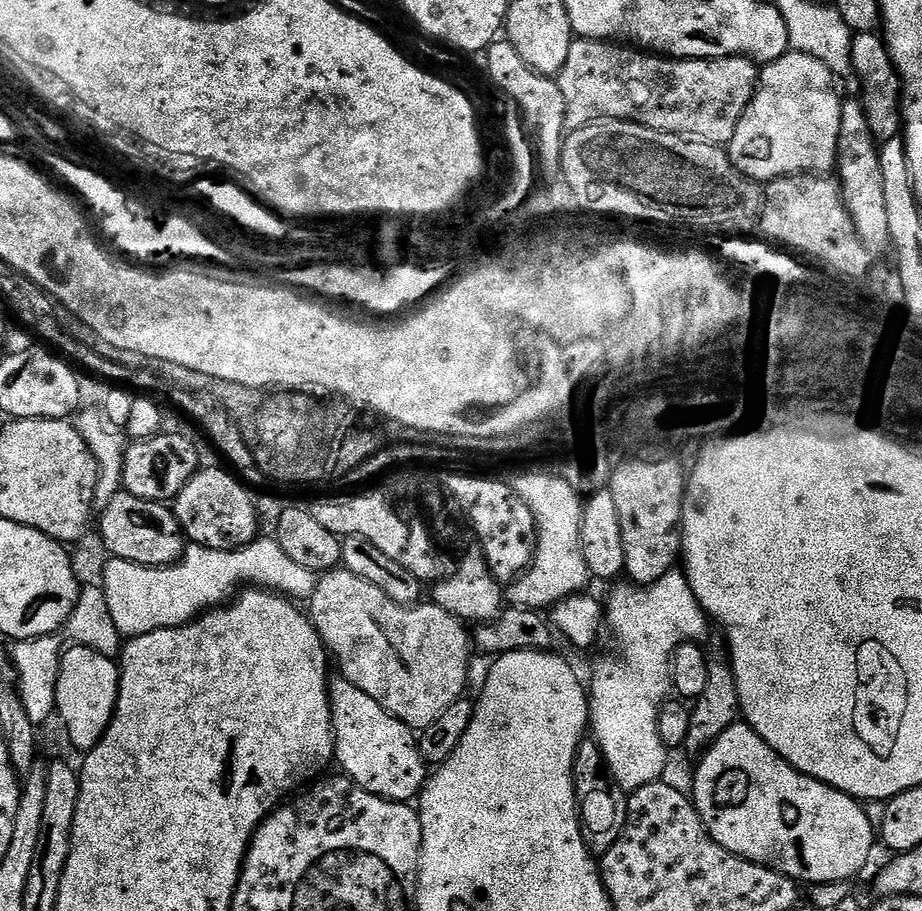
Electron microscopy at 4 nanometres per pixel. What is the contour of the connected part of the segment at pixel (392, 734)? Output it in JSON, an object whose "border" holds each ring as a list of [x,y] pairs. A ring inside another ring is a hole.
{"border":[[[339,674],[328,681],[328,701],[332,711],[332,737],[336,743],[334,760],[337,765],[340,763],[339,771],[378,798],[399,804],[415,801],[430,775],[420,753],[417,733]]]}

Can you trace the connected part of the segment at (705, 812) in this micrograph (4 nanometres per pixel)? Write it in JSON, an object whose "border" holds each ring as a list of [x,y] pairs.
{"border":[[[747,723],[730,725],[709,748],[704,749],[699,760],[690,796],[709,834],[726,850],[808,886],[851,881],[852,876],[858,875],[867,866],[878,832],[864,813],[864,804],[787,764]]]}

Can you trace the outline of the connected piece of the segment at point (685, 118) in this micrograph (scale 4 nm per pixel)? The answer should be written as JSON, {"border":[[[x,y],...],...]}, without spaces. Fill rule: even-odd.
{"border":[[[573,39],[559,76],[555,77],[564,102],[564,126],[569,133],[601,120],[630,120],[643,127],[676,136],[686,136],[707,144],[727,146],[738,130],[746,106],[750,106],[758,83],[758,65],[746,56],[723,56],[713,60],[678,60],[621,46],[607,40]]]}

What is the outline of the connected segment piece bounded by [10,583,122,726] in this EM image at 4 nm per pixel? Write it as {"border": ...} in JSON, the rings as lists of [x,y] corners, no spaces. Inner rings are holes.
{"border":[[[99,583],[92,584],[89,586],[81,587],[80,597],[78,598],[78,602],[76,603],[76,608],[70,614],[70,618],[68,619],[68,623],[64,625],[62,629],[62,635],[57,634],[55,636],[39,636],[38,638],[34,638],[33,640],[17,640],[15,643],[11,645],[10,648],[10,659],[12,661],[12,666],[14,669],[14,679],[16,682],[17,688],[20,690],[20,697],[22,698],[22,706],[26,706],[26,714],[30,718],[30,722],[37,726],[43,726],[44,723],[47,722],[48,719],[53,719],[54,713],[56,712],[56,683],[58,682],[58,674],[60,673],[60,658],[64,655],[66,651],[66,643],[64,644],[63,636],[66,639],[72,640],[68,642],[75,642],[81,648],[89,648],[90,650],[98,650],[99,652],[105,653],[113,658],[119,657],[122,651],[122,637],[120,635],[120,630],[118,626],[114,626],[114,618],[110,618],[110,606],[106,606],[106,594],[104,593],[103,587]]]}

